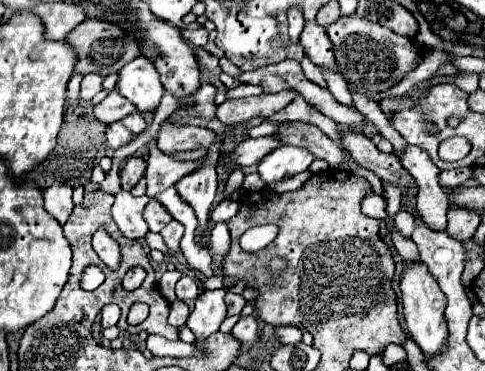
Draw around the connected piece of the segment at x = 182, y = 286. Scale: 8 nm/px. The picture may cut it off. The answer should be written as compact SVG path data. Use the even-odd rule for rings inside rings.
M182 275L176 283L176 295L178 299L182 301L188 301L188 299L196 299L198 297L198 285L196 285L196 279L190 277L190 275Z

